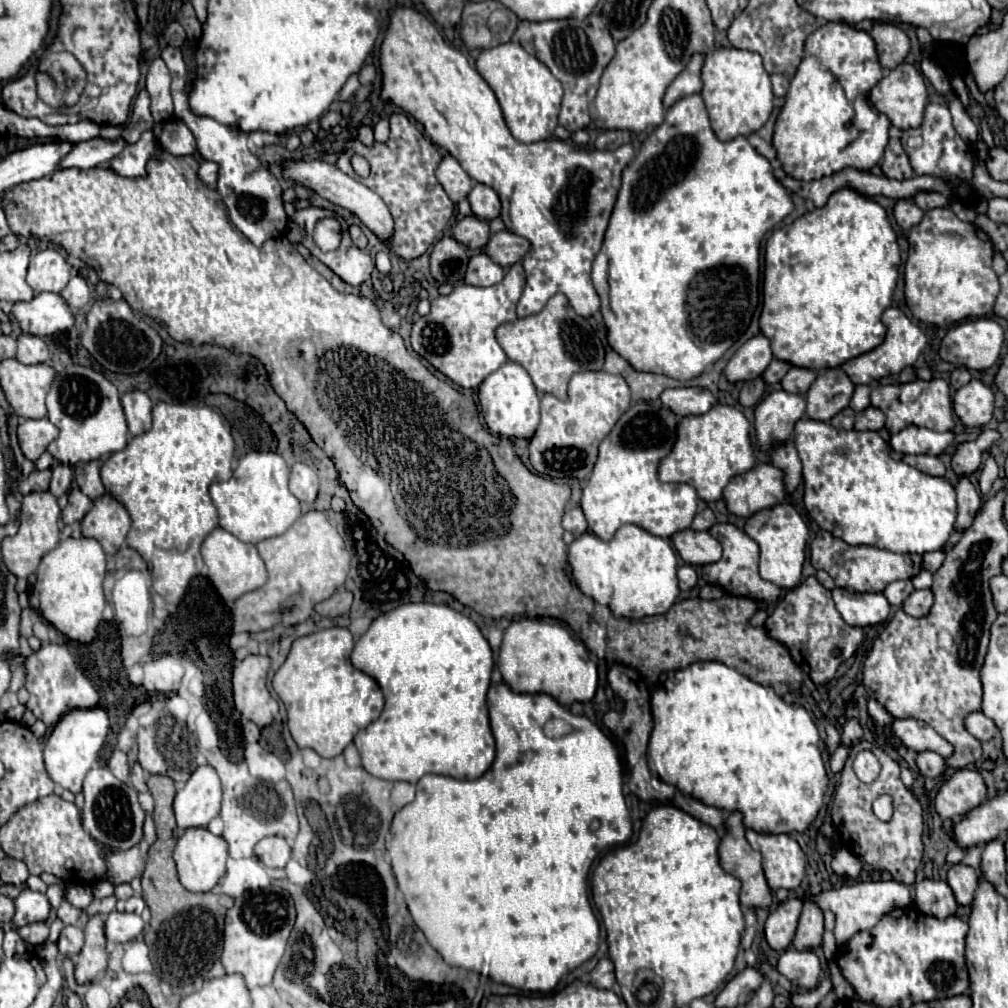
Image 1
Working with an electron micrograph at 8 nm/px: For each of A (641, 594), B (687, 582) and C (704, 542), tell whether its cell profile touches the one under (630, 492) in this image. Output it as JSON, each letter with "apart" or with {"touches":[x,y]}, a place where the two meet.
{"A":{"touches":[624,525]},"B":"apart","C":{"touches":[679,531]}}

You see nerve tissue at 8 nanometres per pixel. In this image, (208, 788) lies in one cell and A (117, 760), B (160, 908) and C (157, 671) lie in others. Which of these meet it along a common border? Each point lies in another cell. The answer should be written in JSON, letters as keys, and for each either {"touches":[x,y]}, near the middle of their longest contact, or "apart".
{"A":"apart","B":{"touches":[173,810]},"C":"apart"}

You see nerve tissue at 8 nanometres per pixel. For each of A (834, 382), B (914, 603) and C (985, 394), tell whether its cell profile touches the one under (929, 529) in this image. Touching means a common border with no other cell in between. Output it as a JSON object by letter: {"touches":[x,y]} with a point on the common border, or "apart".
{"A":{"touches":[816,419]},"B":"apart","C":"apart"}

